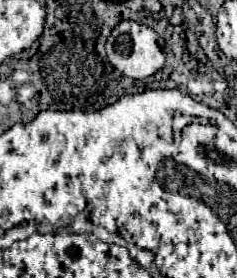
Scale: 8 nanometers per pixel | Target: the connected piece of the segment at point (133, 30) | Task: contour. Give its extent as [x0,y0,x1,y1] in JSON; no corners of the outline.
[105,21,165,79]

